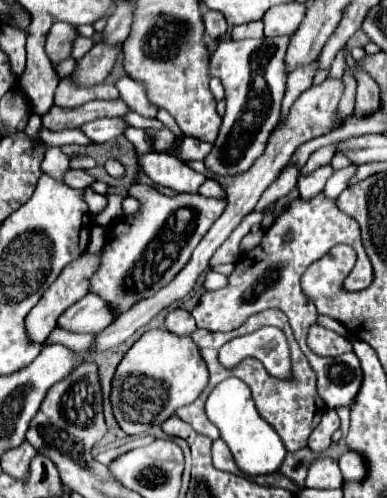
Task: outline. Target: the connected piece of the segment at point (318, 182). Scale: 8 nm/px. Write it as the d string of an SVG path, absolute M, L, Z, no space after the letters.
M326 164L326 166L320 166L320 168L318 168L316 172L312 172L312 174L299 176L297 186L300 196L314 196L314 194L318 194L318 192L324 188L326 180L332 176L332 172L334 172L334 168L332 168L330 164Z

